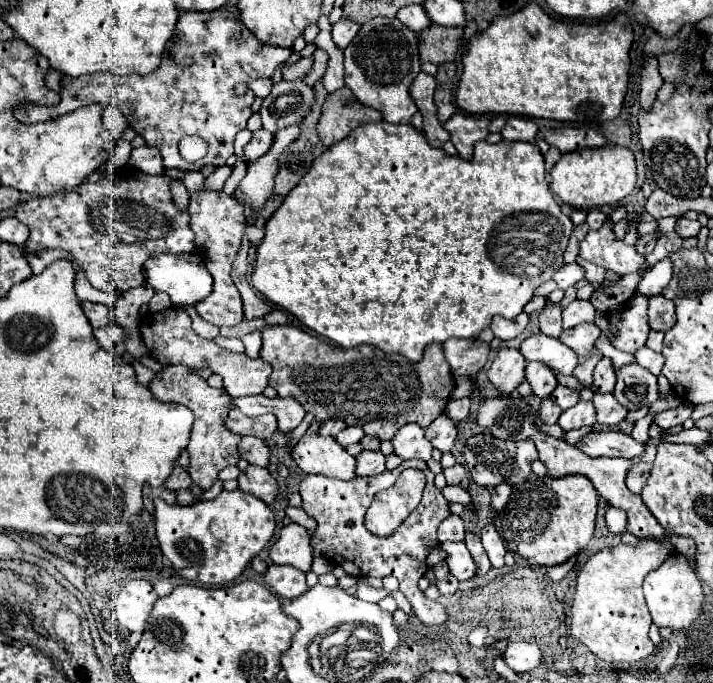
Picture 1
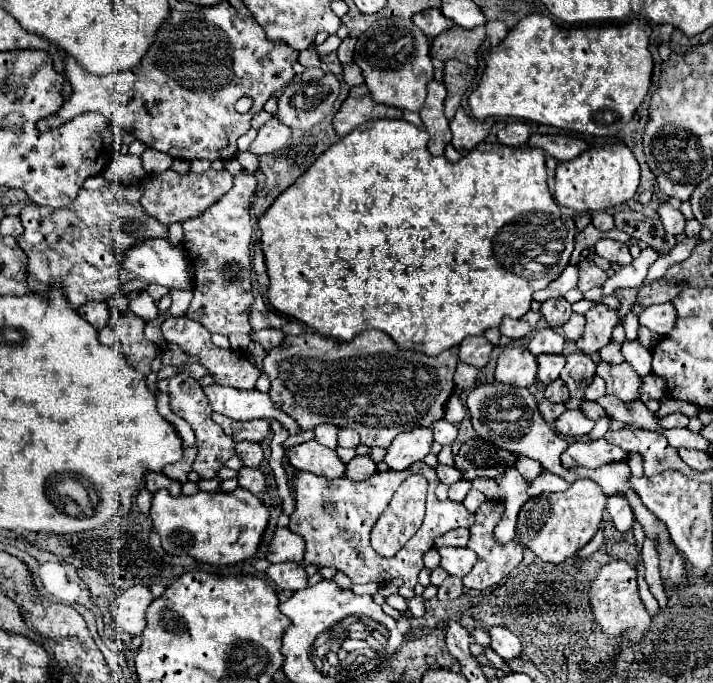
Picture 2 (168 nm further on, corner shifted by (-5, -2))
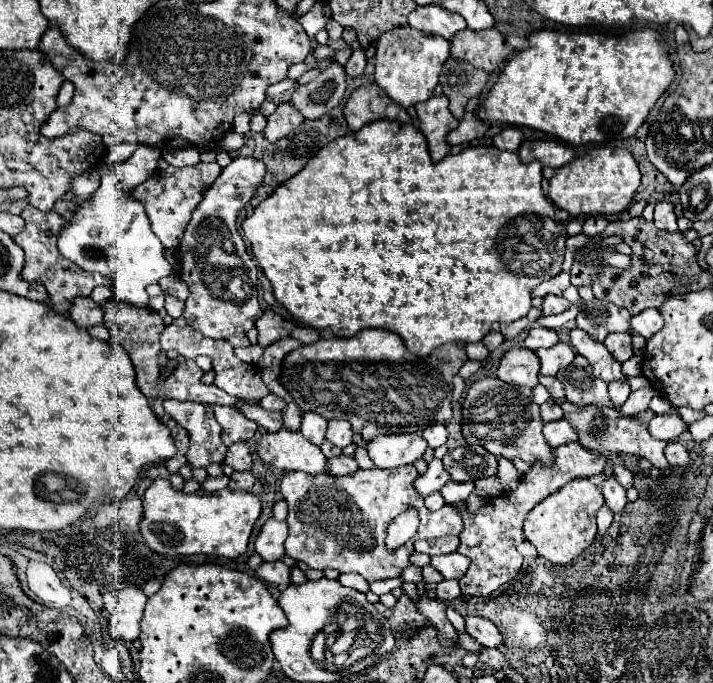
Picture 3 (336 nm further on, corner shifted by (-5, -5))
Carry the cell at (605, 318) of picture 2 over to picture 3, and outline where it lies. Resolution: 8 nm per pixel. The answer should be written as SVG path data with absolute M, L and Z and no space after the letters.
M608 304L608 308L604 310L592 310L592 308L584 308L578 318L576 324L590 334L592 340L596 342L604 342L604 338L612 332L628 332L630 328L630 314L624 308L616 308L612 304Z

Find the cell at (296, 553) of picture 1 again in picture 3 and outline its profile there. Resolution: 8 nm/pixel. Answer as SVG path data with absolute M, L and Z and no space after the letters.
M270 518L258 538L256 538L256 552L266 560L266 562L278 562L286 550L284 550L284 542L288 538L288 524L286 522L276 522L274 518Z

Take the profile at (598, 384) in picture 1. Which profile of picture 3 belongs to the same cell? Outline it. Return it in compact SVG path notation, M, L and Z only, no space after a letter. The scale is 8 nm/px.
M622 332L622 334L610 334L604 340L604 346L608 348L608 352L618 360L618 362L626 362L630 356L634 356L632 352L632 342L630 342L630 334Z

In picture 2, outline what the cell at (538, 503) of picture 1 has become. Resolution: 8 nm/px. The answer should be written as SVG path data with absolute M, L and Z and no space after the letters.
M578 479L566 493L552 493L548 497L528 499L518 515L518 539L532 549L542 561L562 563L580 551L598 531L606 495L590 479Z

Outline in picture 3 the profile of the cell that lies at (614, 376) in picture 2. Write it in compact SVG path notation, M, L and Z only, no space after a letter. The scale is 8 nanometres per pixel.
M580 328L570 330L570 342L584 358L588 358L596 378L604 380L606 384L616 382L616 380L620 380L620 382L626 380L626 376L622 374L622 364L616 362L616 358L612 358L612 354L606 350L606 346L594 342L584 330L580 330Z

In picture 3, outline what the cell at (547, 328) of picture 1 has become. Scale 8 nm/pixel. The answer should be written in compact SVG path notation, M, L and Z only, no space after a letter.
M548 294L542 302L542 314L544 316L550 316L550 314L560 314L564 310L570 308L570 302L564 298L564 296L552 296Z

